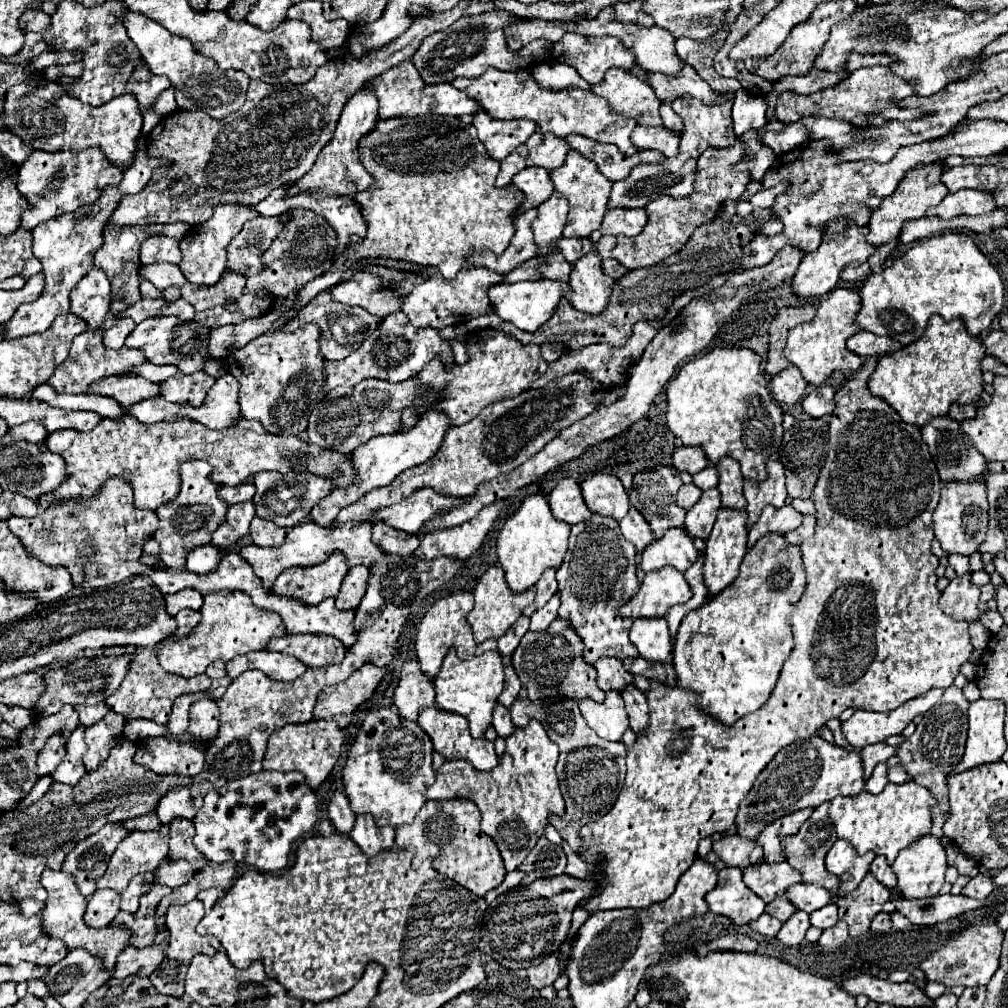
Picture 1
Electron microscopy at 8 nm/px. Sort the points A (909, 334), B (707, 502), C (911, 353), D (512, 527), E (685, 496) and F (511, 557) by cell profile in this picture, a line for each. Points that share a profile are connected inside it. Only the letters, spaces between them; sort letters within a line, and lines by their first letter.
A
B
C
D F
E

